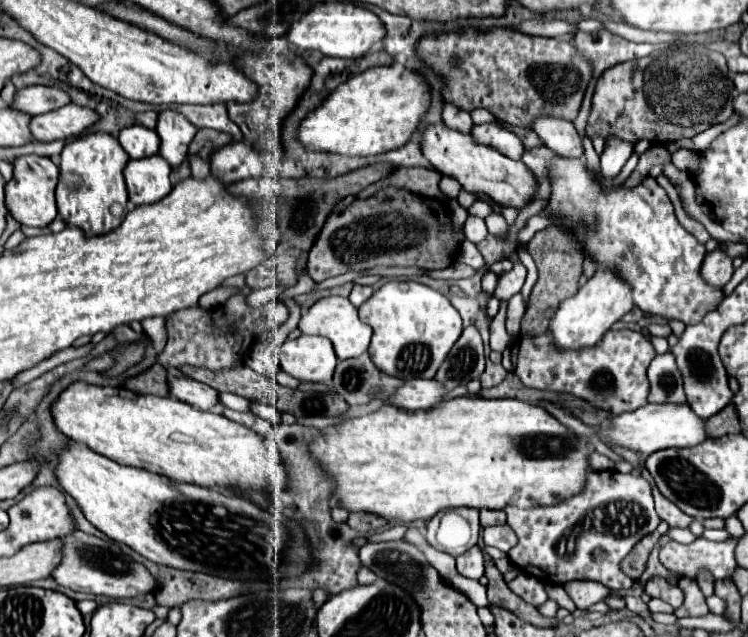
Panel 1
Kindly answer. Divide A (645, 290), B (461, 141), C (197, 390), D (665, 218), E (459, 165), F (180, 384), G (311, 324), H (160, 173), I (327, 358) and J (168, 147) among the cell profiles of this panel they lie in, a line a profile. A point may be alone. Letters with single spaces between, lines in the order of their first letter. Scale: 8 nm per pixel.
A D
B E
C F
G
H
I
J

